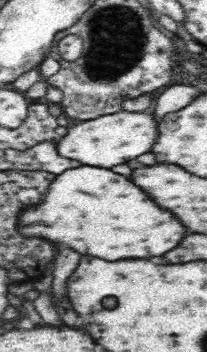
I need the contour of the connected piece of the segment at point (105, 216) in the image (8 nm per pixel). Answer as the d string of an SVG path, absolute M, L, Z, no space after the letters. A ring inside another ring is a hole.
M87 165L77 169L66 169L65 173L55 176L48 187L48 193L49 195L45 195L36 204L25 204L16 215L16 230L21 237L67 245L81 255L91 255L105 261L123 261L123 259L147 259L163 255L171 251L179 243L179 239L187 233L171 213L157 209L145 197L143 191L139 191L125 177L109 169L91 169Z

